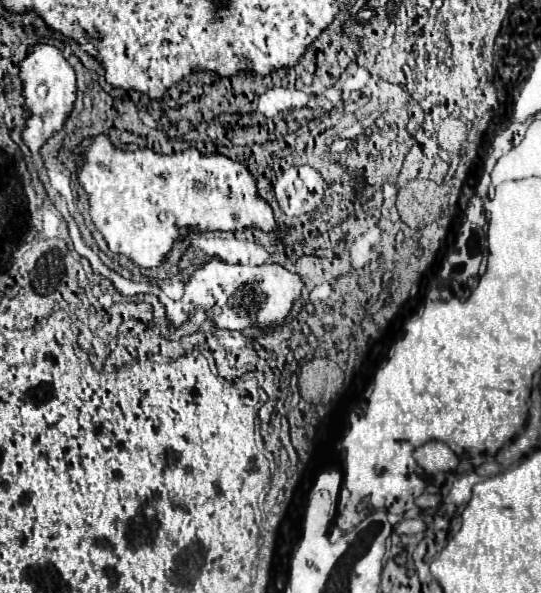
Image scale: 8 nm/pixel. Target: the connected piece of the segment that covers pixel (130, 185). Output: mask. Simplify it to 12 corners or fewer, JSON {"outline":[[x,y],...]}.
{"outline":[[89,138],[109,250],[157,268],[181,228],[271,232],[249,170]]}

